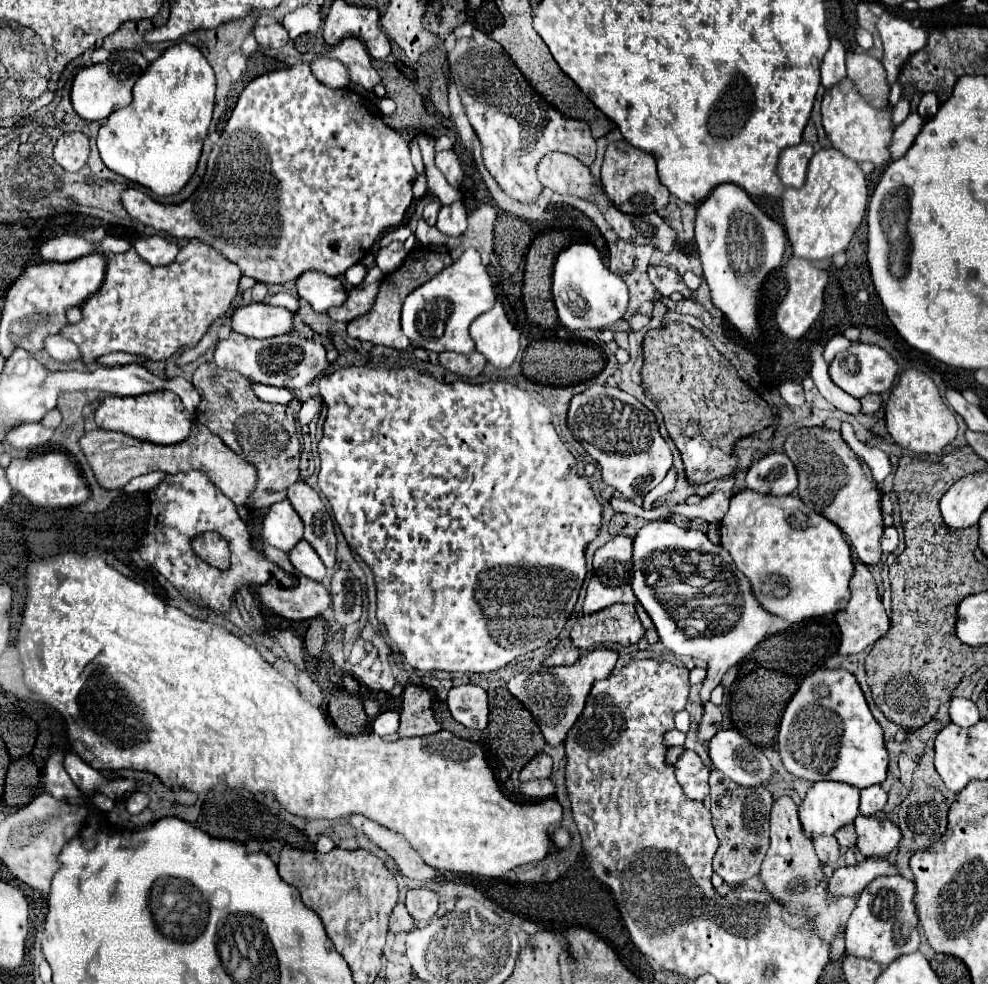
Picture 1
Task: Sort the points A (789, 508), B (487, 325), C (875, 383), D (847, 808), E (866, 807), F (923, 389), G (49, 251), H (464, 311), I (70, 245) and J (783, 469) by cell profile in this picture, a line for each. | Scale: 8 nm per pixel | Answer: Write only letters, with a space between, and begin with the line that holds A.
A
B
C
D
E
F
G I
H
J

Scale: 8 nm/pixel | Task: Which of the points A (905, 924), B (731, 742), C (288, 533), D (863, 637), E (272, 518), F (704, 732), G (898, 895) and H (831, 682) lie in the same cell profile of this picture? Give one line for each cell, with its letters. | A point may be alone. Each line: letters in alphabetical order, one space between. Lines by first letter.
A G
B
C E
D
F
H

